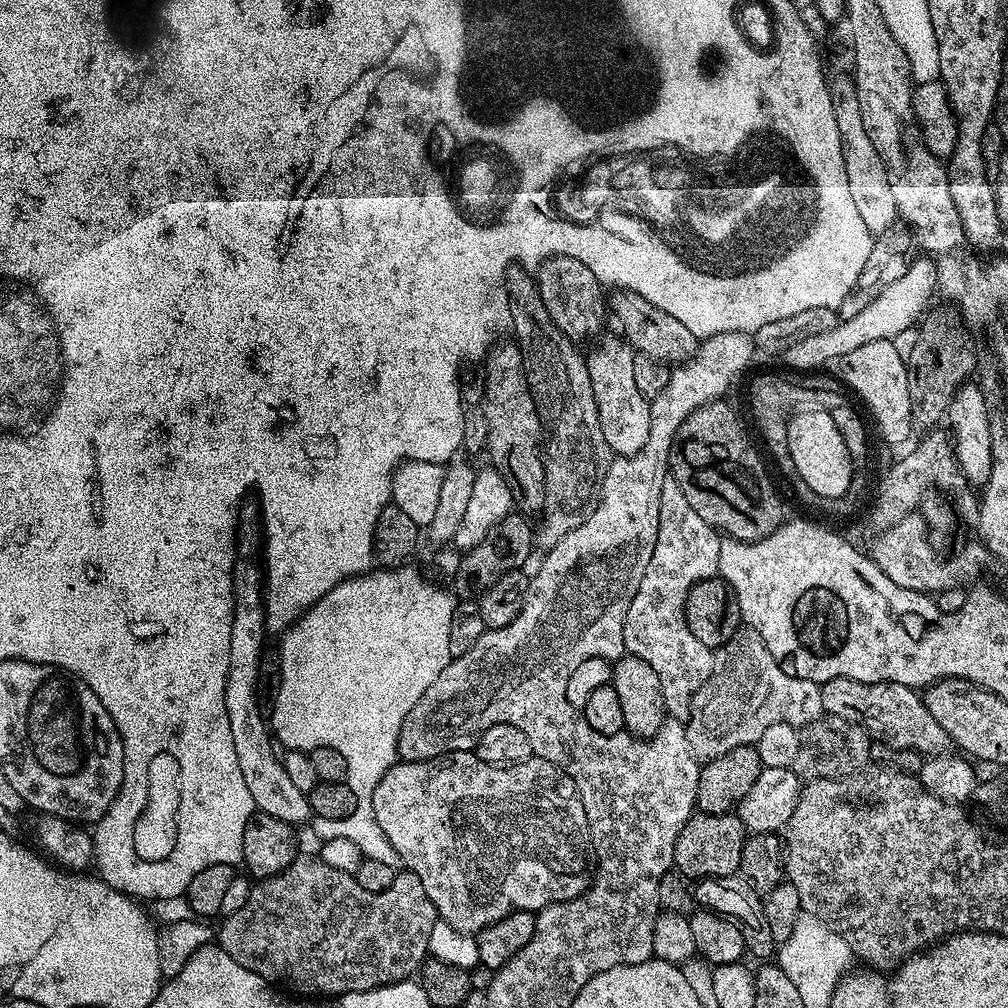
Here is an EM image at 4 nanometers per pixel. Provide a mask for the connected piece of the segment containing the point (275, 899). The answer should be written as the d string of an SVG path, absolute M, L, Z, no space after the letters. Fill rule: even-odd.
M300 854L286 870L261 879L242 907L223 917L218 943L238 966L254 970L254 974L273 986L289 988L284 990L301 992L304 996L321 992L327 998L335 998L347 992L365 992L415 977L429 955L428 942L437 922L428 908L436 908L434 902L420 908L420 904L412 904L412 900L404 904L396 892L388 889L381 892L362 890L353 873L326 866L319 855Z

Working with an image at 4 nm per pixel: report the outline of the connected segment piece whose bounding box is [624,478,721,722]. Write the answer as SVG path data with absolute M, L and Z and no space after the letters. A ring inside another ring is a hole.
M671 478L662 482L662 503L658 506L658 542L654 546L654 558L646 566L646 578L626 610L624 623L624 651L627 655L650 662L658 682L662 682L664 710L671 719L687 721L692 696L704 685L712 673L713 649L702 646L694 634L690 634L686 622L686 598L688 591L698 582L711 580L719 573L718 554L721 537L690 506L682 486Z

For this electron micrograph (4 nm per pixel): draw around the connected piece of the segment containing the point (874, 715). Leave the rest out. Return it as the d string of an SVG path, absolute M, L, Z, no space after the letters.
M834 678L820 685L822 706L829 716L853 720L869 733L884 736L892 748L909 748L912 752L944 754L949 751L950 741L946 730L938 726L934 714L926 710L921 693L901 684L867 684L854 682L854 678Z

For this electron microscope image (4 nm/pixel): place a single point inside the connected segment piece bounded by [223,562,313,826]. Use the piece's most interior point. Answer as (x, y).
(264, 773)

